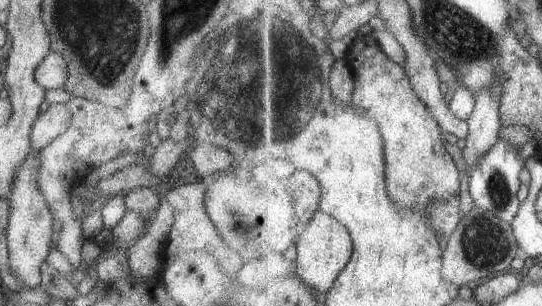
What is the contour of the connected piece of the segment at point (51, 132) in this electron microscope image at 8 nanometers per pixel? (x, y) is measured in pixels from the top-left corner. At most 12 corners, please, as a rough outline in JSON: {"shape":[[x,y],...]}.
{"shape":[[51,104],[30,132],[34,151],[68,130],[65,104]]}

